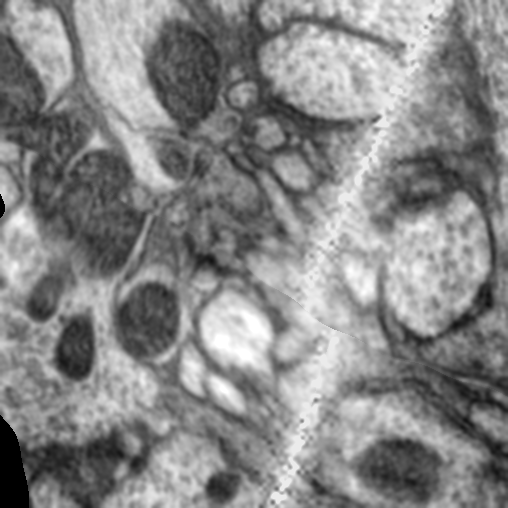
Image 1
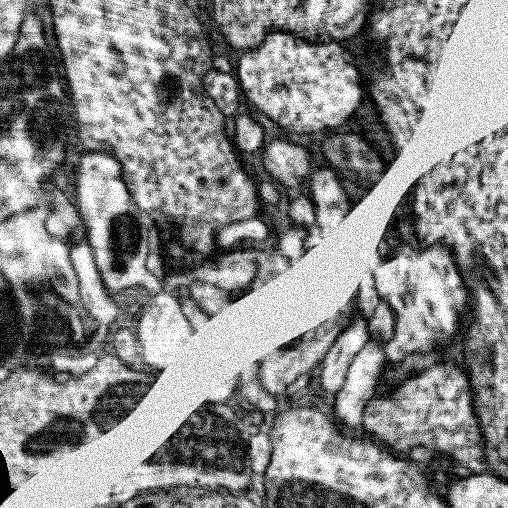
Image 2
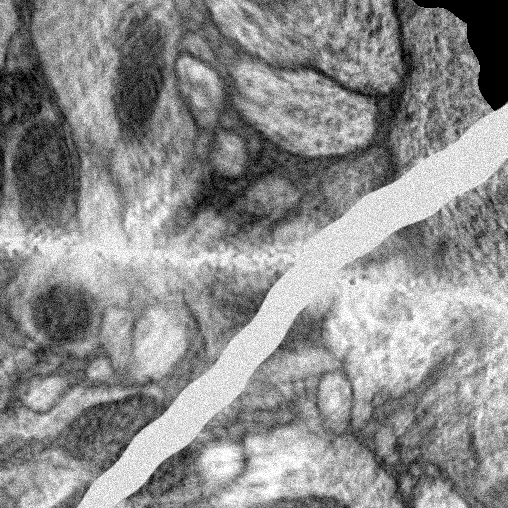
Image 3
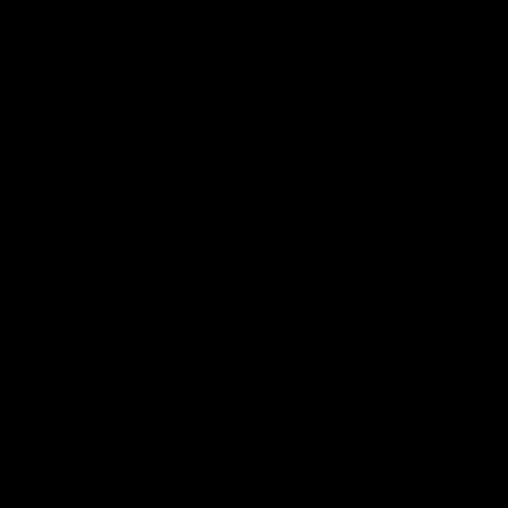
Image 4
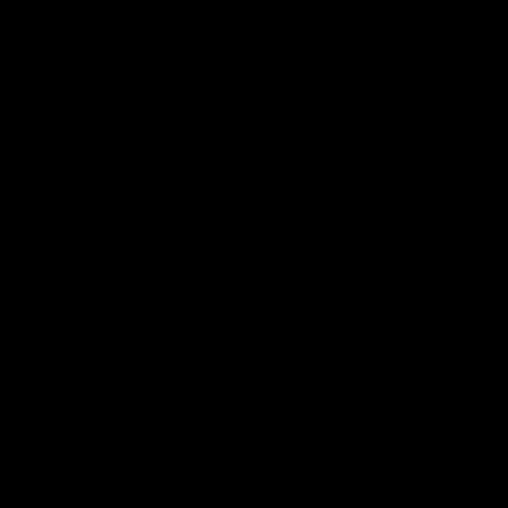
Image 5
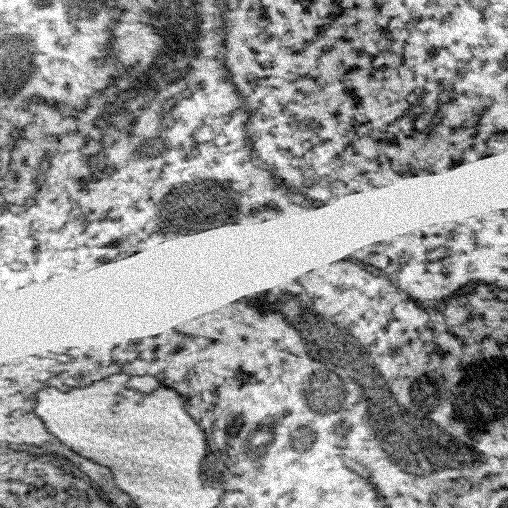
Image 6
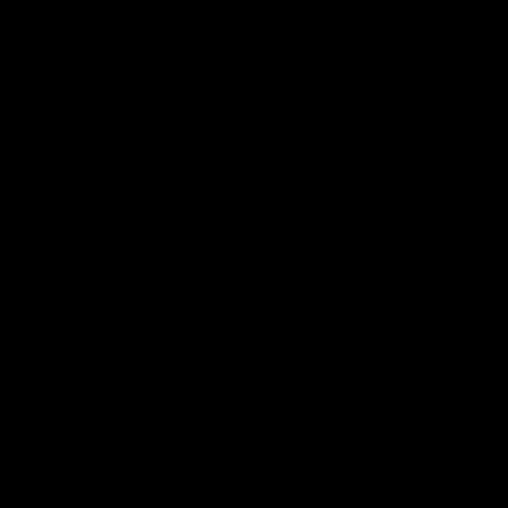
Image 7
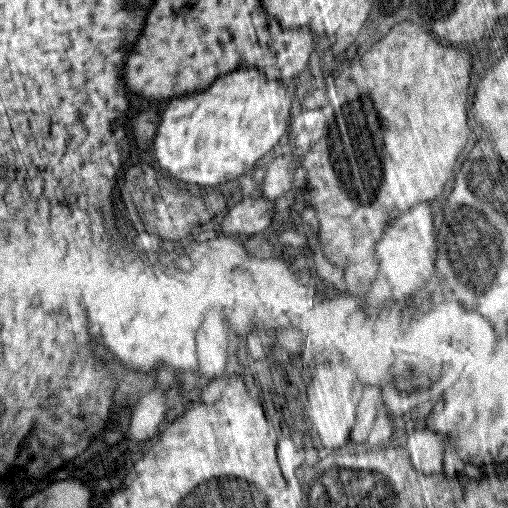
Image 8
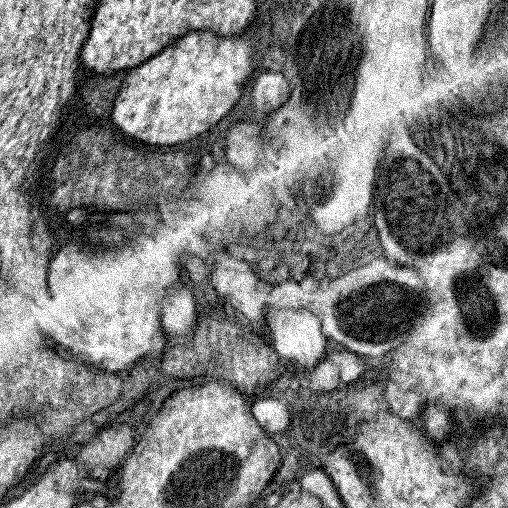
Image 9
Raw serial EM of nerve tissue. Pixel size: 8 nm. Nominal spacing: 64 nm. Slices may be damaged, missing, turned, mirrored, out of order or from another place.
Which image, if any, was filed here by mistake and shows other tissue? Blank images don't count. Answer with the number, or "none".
6

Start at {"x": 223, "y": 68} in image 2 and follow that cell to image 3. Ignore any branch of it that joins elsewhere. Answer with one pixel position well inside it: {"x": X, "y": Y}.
{"x": 199, "y": 46}

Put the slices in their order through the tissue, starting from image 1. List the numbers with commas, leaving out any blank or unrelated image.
1, 9, 8, 3, 2

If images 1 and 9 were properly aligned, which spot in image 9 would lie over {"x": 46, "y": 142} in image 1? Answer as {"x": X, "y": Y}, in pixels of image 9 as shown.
{"x": 456, "y": 141}

